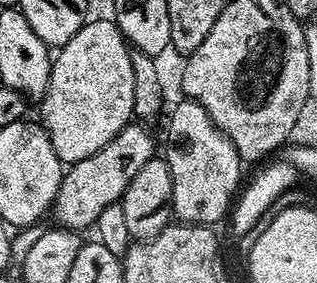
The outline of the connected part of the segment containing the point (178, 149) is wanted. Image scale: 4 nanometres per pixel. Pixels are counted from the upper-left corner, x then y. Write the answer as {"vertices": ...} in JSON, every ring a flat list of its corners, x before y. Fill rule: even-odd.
{"vertices":[[179,98,166,123,164,158,172,169,173,218,191,225,218,225,231,214,232,204,243,186,244,161,230,138,208,117,204,105]]}

